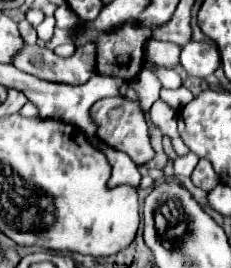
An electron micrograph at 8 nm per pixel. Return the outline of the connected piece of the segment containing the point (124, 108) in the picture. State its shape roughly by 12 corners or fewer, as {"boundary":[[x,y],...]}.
{"boundary":[[104,98],[92,106],[102,142],[136,164],[154,158],[138,104]]}

